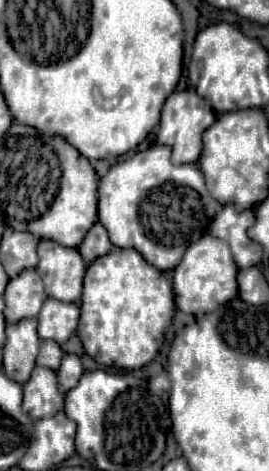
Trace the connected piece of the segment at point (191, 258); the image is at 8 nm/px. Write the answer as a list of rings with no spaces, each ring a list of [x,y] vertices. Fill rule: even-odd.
[[[205,234],[189,250],[185,250],[181,262],[173,270],[173,292],[175,292],[175,306],[183,312],[177,310],[177,314],[185,316],[185,322],[191,324],[195,321],[192,315],[188,314],[207,314],[217,310],[221,304],[233,300],[237,296],[237,266],[233,262],[233,256],[229,254],[229,246],[221,242],[219,238],[213,238],[211,234]]]

